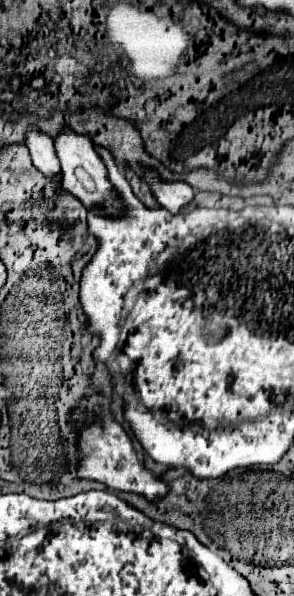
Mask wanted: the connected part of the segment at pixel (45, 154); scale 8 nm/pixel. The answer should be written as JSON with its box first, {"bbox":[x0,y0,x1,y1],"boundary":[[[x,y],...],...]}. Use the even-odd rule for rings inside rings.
{"bbox":[24,129,60,175],"boundary":[[[28,129],[24,133],[24,143],[30,149],[32,163],[44,173],[44,175],[54,175],[60,171],[60,163],[54,155],[54,143],[50,135],[38,129]]]}

